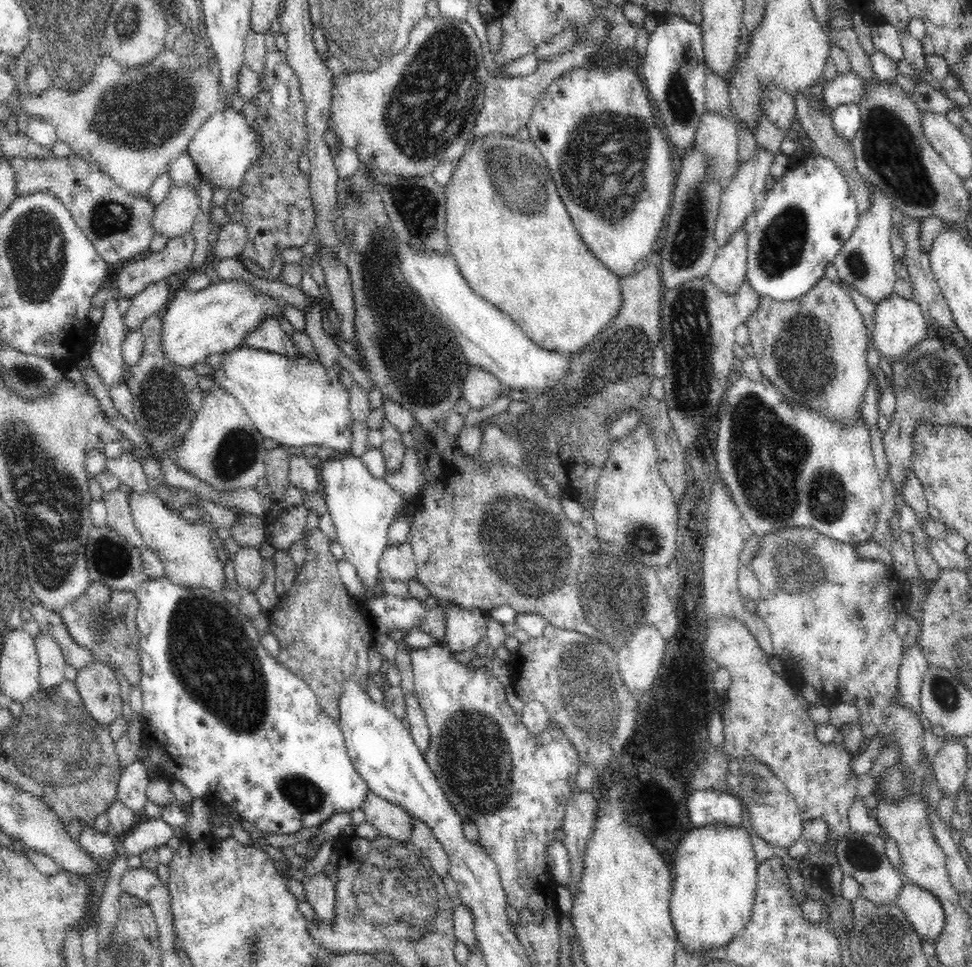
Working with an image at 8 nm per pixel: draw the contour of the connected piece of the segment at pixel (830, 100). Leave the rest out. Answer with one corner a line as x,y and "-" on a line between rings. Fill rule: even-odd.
852,70
846,74
838,73
833,80
826,81
820,102
834,112
840,105
857,103
862,94
864,85

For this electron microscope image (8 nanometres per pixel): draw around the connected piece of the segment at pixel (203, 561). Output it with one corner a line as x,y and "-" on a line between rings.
133,491
128,500
128,507
144,546
158,555
168,580
177,585
209,586
210,590
222,590
227,583
225,564
219,559
217,549
211,545
211,527
190,524
186,518
168,510
162,498
152,491
140,494

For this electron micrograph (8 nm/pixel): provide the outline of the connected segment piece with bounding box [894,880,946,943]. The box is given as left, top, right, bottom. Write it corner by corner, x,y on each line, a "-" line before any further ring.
906,880
895,903
924,942
935,943
944,932
946,911
931,891

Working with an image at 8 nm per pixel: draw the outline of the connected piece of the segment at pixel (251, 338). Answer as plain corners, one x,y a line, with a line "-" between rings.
266,316
262,322
258,322
256,328
252,328
244,340
242,347
248,349
277,352
288,356
300,355
298,347
291,341
291,335
287,335
280,327
280,321
273,316

